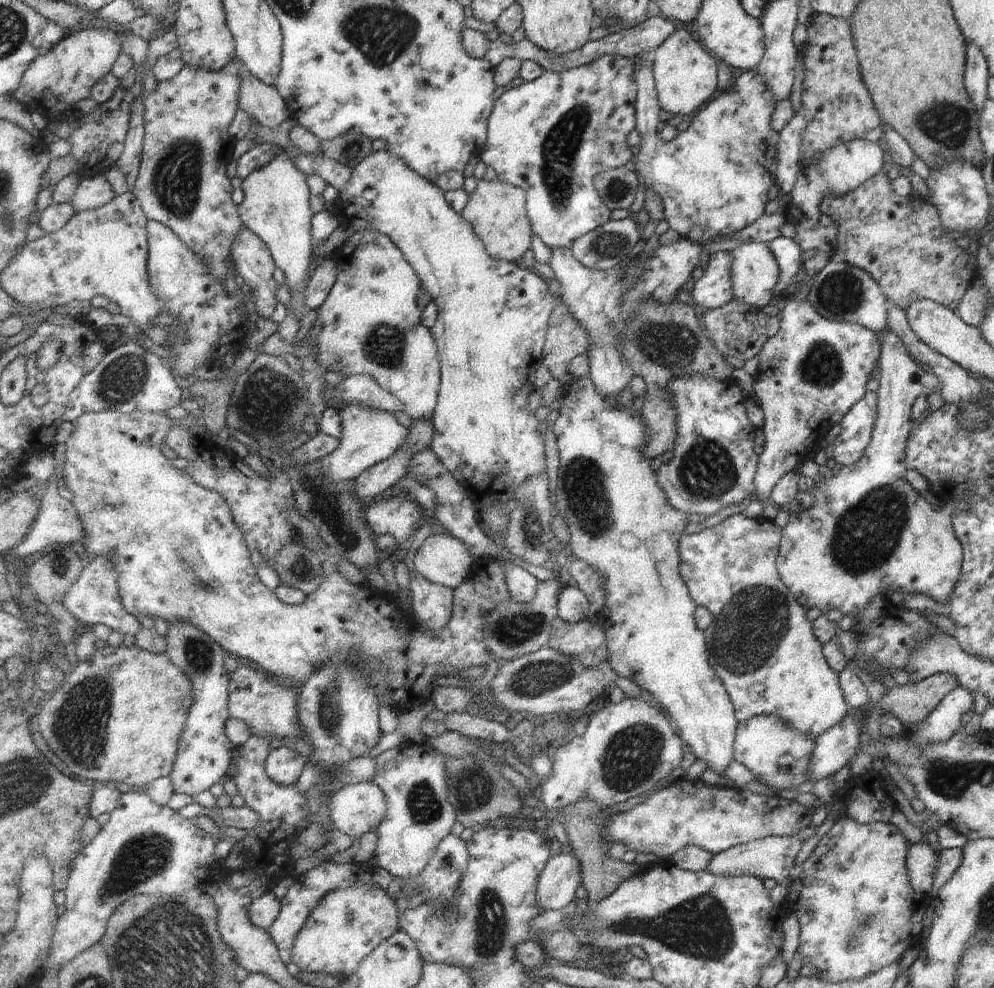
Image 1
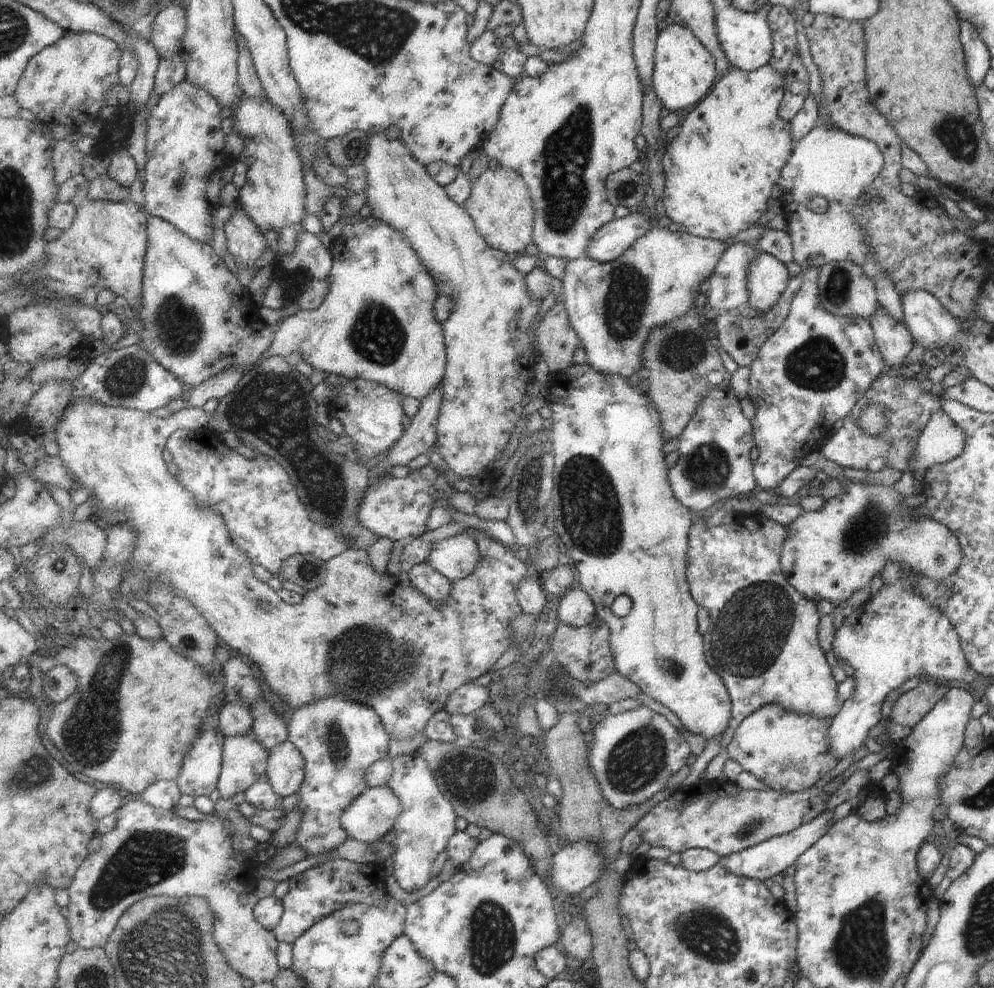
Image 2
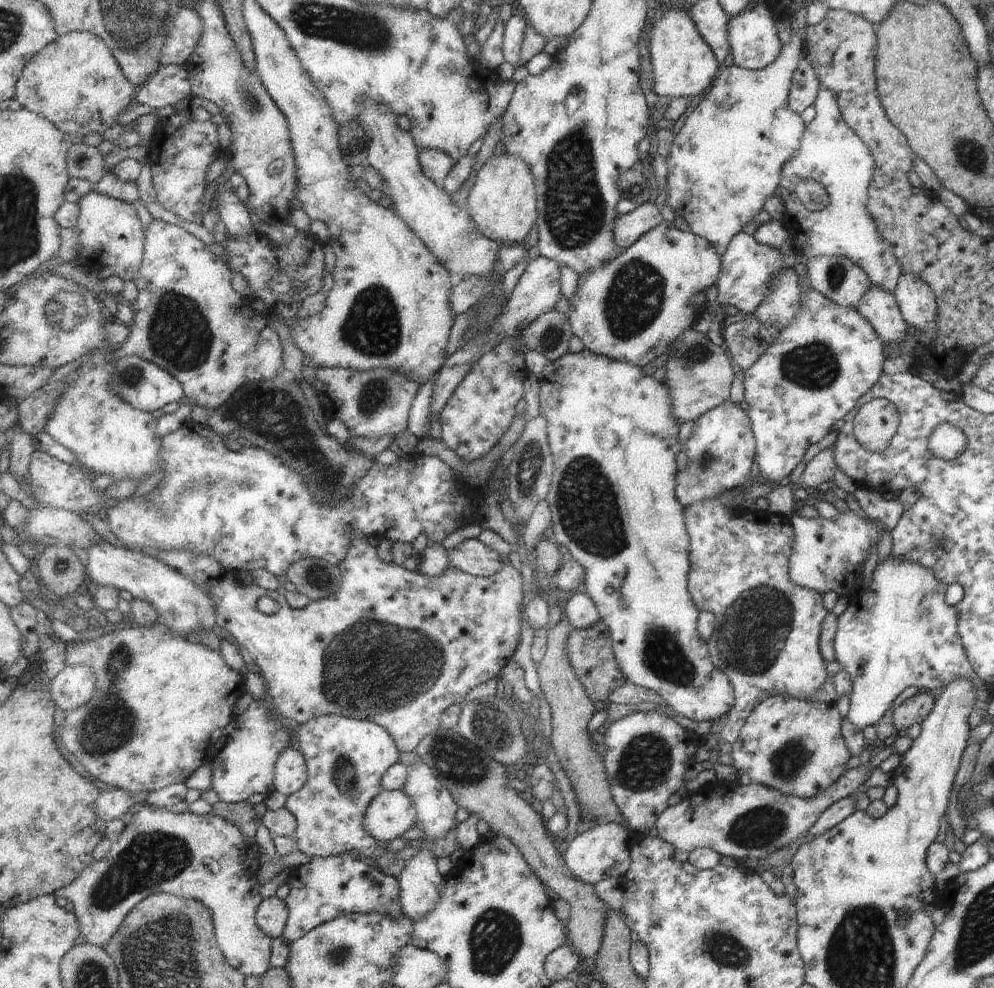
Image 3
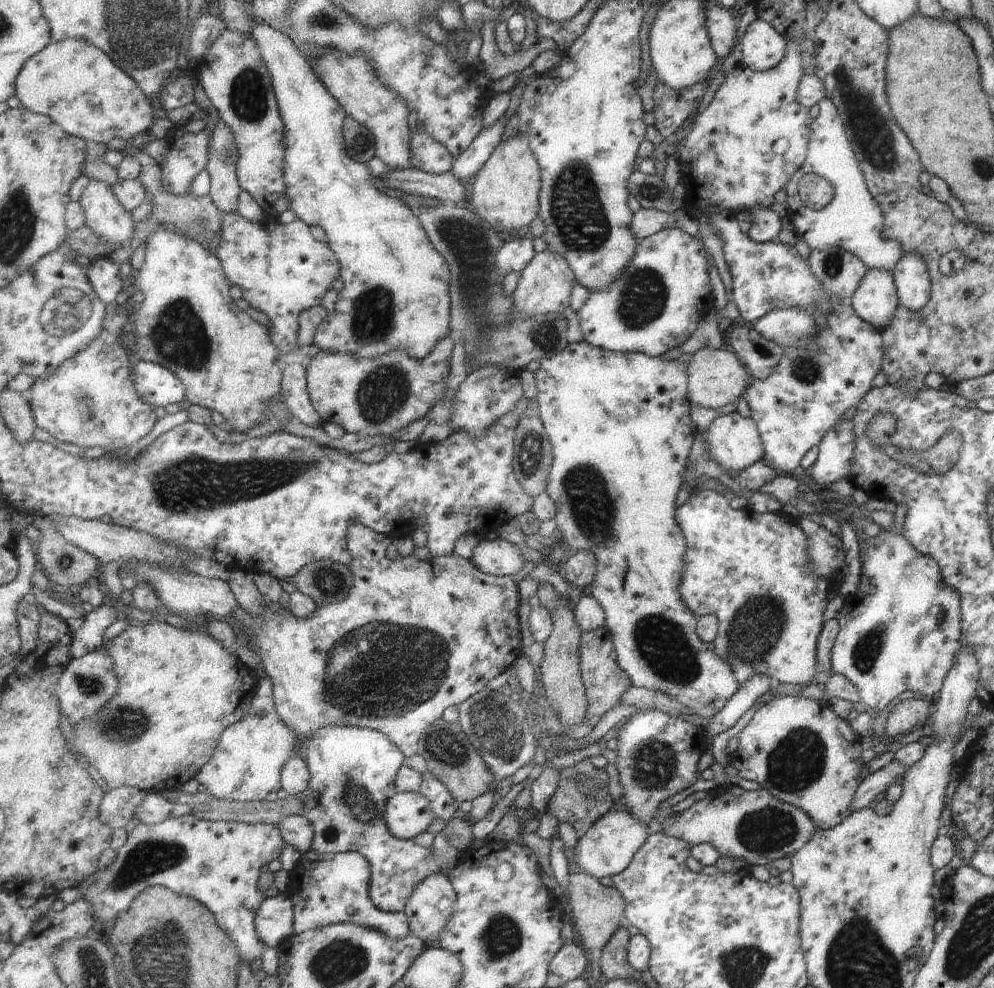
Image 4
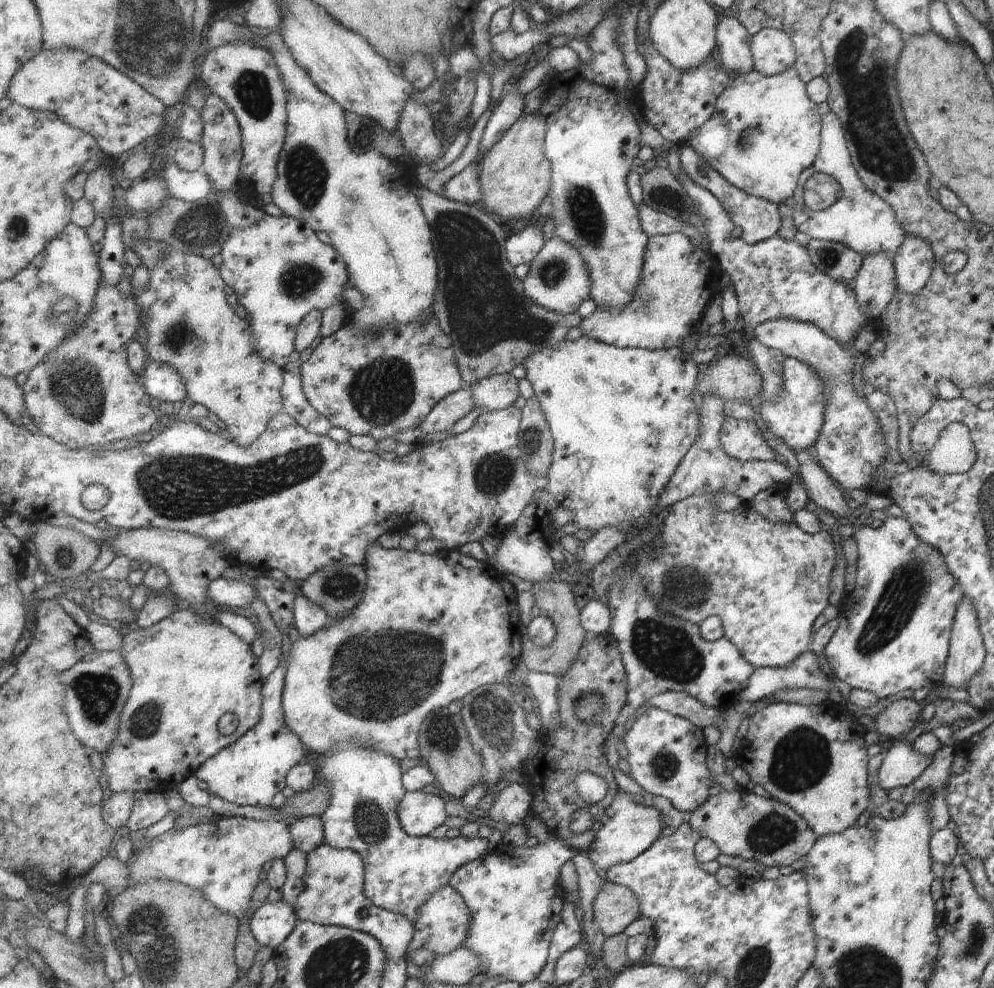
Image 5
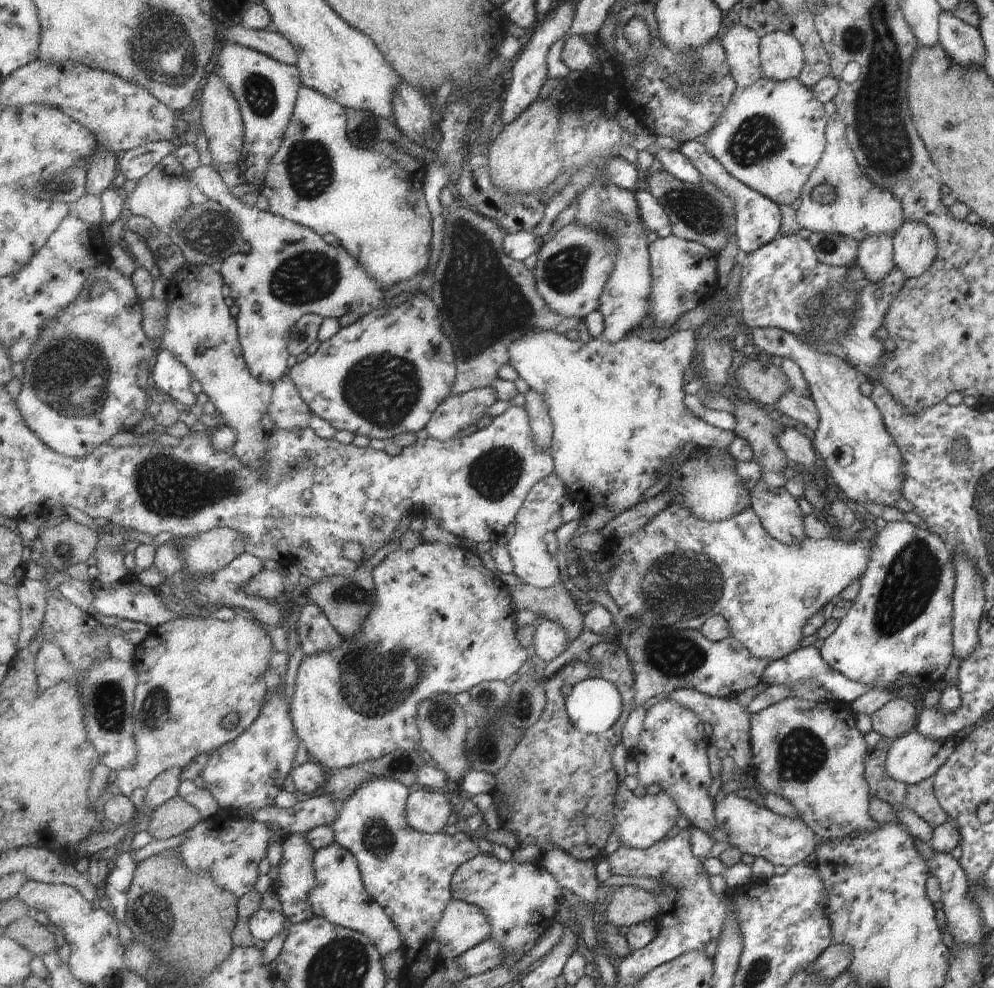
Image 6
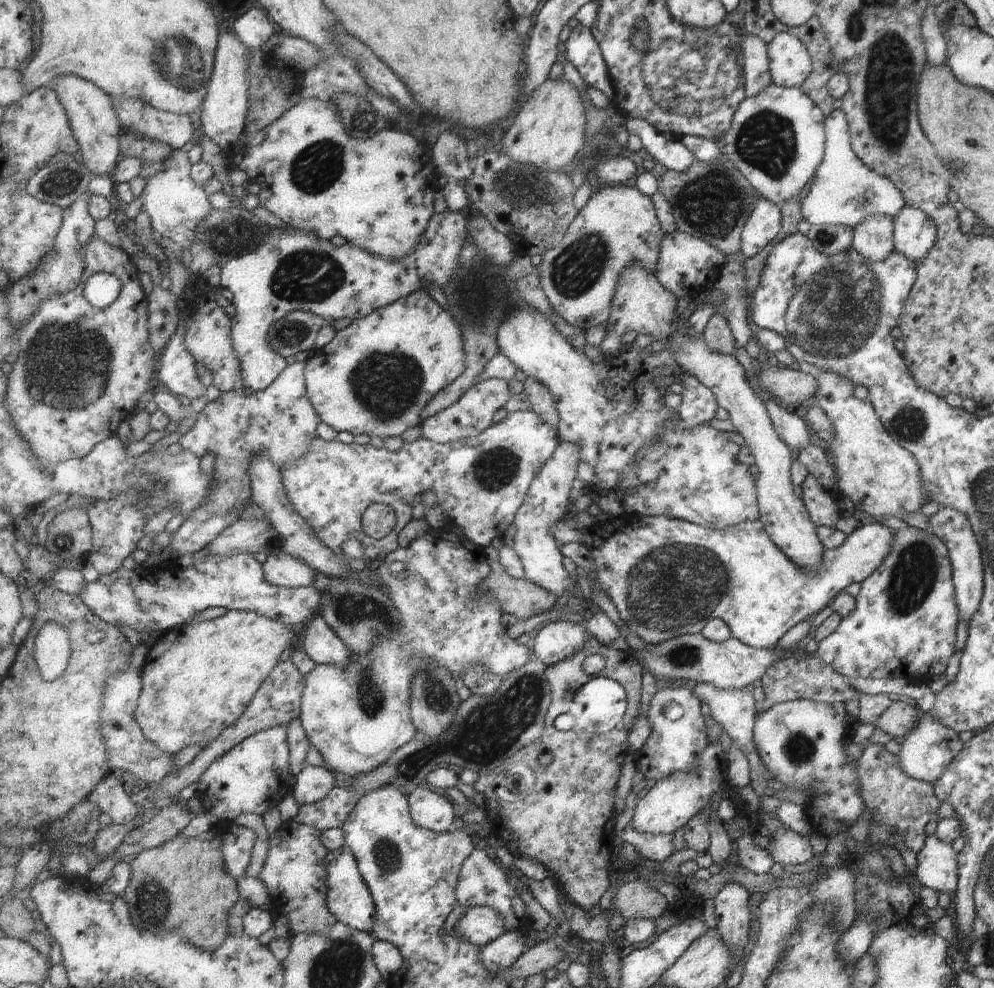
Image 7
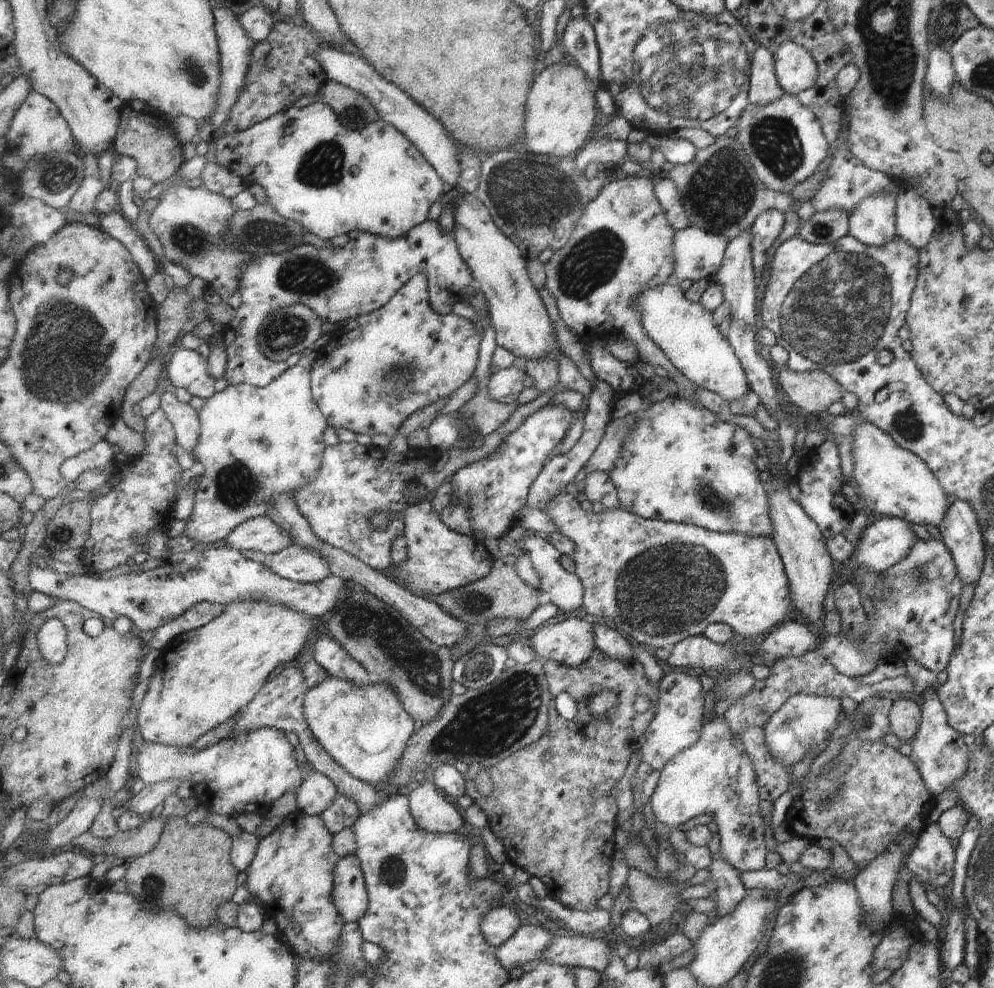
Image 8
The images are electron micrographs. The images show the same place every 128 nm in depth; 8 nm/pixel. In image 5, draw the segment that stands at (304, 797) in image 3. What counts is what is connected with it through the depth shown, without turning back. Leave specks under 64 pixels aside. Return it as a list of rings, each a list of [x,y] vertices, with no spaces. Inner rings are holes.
[[[347,739],[343,743],[335,743],[330,751],[319,756],[317,764],[320,767],[319,780],[326,781],[331,792],[329,809],[320,817],[324,827],[324,845],[335,849],[350,849],[362,857],[366,869],[364,894],[377,907],[402,913],[415,922],[427,900],[443,886],[449,885],[459,868],[490,852],[489,839],[466,839],[463,836],[454,839],[413,837],[402,828],[398,807],[408,791],[402,784],[404,772],[401,760],[394,755],[380,752],[362,739]]]

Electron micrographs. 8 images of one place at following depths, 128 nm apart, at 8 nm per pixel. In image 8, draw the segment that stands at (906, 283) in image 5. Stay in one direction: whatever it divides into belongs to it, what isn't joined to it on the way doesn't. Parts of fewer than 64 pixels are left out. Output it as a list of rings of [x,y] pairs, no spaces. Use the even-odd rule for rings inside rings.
[[[900,186],[894,207],[896,236],[909,247],[919,251],[936,230],[932,209],[912,189]]]

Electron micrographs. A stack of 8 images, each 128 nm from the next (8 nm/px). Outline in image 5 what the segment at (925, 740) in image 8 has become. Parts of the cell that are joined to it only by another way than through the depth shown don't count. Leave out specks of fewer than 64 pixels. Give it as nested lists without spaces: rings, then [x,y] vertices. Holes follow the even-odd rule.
[[[900,738],[886,742],[881,766],[873,780],[879,789],[891,791],[916,781],[929,767],[932,756],[920,756],[912,752],[909,743]]]

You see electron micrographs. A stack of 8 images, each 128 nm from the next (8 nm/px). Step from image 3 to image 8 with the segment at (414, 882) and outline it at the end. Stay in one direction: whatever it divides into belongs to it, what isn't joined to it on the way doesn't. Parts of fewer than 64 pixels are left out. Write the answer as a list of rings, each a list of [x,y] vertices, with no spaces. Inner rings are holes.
[[[501,906],[487,912],[481,924],[483,937],[495,948],[507,943],[523,926],[513,909]]]

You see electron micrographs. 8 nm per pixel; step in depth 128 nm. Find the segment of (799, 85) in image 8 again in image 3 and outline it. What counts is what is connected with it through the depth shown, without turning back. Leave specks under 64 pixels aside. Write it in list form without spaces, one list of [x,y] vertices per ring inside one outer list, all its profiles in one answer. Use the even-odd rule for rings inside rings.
[[[766,4],[754,9],[743,10],[727,21],[727,42],[729,44],[728,62],[739,68],[757,70],[771,64],[779,54],[781,44],[775,32],[775,17]]]

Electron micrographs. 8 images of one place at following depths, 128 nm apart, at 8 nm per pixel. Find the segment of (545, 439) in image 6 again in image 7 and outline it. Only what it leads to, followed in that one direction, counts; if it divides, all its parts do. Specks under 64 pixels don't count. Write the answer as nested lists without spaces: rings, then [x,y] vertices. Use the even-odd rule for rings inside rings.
[[[527,378],[524,383],[524,392],[528,397],[528,402],[532,405],[535,412],[545,424],[555,429],[559,425],[559,412],[554,406],[554,399],[551,390],[541,382],[533,378]]]

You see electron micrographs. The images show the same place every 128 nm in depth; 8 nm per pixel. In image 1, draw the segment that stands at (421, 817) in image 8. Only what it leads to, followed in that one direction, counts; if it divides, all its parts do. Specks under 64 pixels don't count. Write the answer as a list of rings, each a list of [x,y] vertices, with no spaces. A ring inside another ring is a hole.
[[[374,782],[343,786],[331,796],[329,816],[338,833],[351,839],[373,832],[387,818],[386,793]]]

